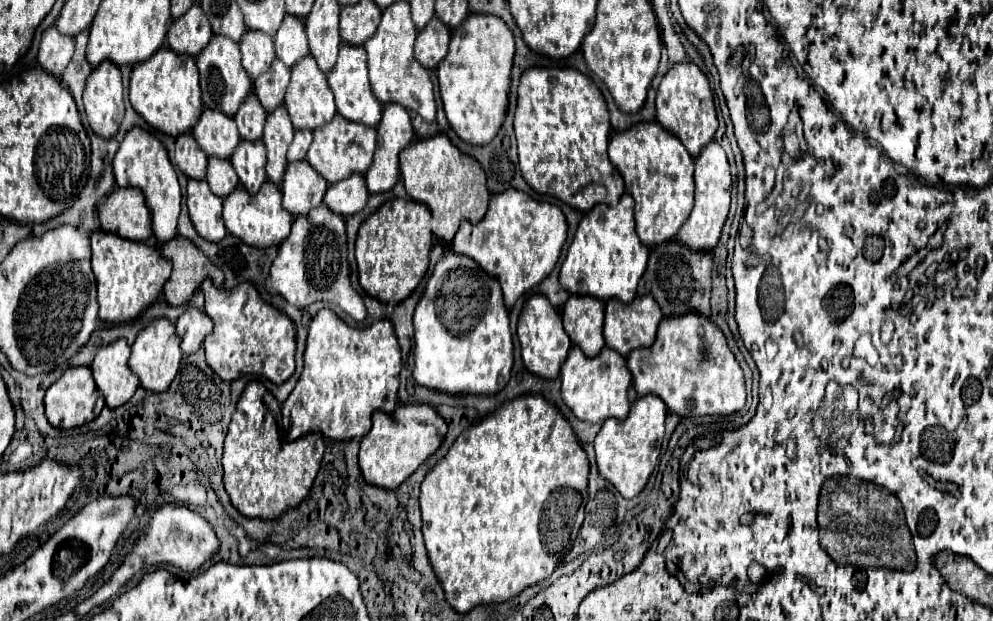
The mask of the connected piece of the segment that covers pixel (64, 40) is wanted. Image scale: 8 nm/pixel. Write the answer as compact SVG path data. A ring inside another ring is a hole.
M56 27L44 31L38 51L38 63L42 65L44 71L60 77L60 73L72 59L72 53L74 53L74 37L62 35Z

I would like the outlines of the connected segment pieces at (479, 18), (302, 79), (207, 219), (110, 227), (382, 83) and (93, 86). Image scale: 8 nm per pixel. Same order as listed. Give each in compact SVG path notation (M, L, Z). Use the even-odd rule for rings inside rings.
M472 13L452 31L448 57L438 65L436 73L448 123L462 141L470 145L486 145L496 137L506 117L512 59L514 37L498 17Z
M306 55L304 59L300 59L292 67L292 79L290 79L290 85L288 85L288 91L286 91L284 105L286 105L288 113L290 113L294 129L310 129L310 131L314 131L314 129L330 123L332 117L336 115L334 95L332 95L332 91L328 87L326 75L318 69L312 55Z
M188 181L188 213L194 229L208 241L222 241L226 227L222 221L222 199L216 197L206 181Z
M114 189L98 205L100 229L116 233L130 241L148 241L152 237L152 219L140 189Z
M396 1L384 9L382 21L376 33L364 43L368 53L368 71L372 93L380 103L398 103L410 111L416 111L426 123L436 121L436 101L432 91L432 81L428 71L414 59L414 39L416 27L410 17L408 1Z
M104 61L90 73L84 89L84 109L98 137L112 139L118 133L124 119L124 101L120 69L114 63Z

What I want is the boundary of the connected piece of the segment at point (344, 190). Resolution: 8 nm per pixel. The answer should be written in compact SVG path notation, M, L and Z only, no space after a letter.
M354 173L350 177L330 185L326 195L324 195L324 203L334 213L338 213L342 217L348 217L348 215L354 215L354 213L364 209L364 205L368 201L368 195L370 193L364 185L364 177Z

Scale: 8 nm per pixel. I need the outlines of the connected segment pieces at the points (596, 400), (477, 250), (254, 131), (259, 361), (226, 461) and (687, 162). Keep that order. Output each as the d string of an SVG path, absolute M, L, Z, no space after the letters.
M572 347L562 367L560 379L562 379L562 399L580 421L604 423L610 417L618 421L628 417L630 401L626 393L632 375L626 367L626 359L620 353L612 351L610 347L604 347L598 357L586 357L580 351L580 347Z
M506 189L490 199L488 213L482 221L476 225L464 221L464 225L460 225L452 241L452 251L472 257L488 275L496 277L502 285L504 305L510 309L520 295L550 275L566 241L566 229L560 207L534 201L520 189Z
M250 95L242 103L242 107L238 109L238 113L234 115L234 121L236 121L240 137L244 141L260 141L262 139L266 111L260 105L260 101L256 101L256 95Z
M210 279L202 283L206 297L206 313L214 321L214 331L204 341L206 363L224 381L234 381L242 375L264 375L272 383L284 383L294 373L296 339L292 321L258 295L250 283L240 283L232 289L214 287Z
M248 383L232 415L224 441L222 467L224 487L232 505L250 519L276 521L286 511L298 507L308 495L322 463L324 445L320 433L300 437L294 443L278 443L270 447L270 441L278 437L278 419L278 401L264 389L262 383Z
M644 123L616 133L608 145L608 157L636 201L636 233L642 245L652 247L674 239L694 205L694 159L684 145L658 123Z

